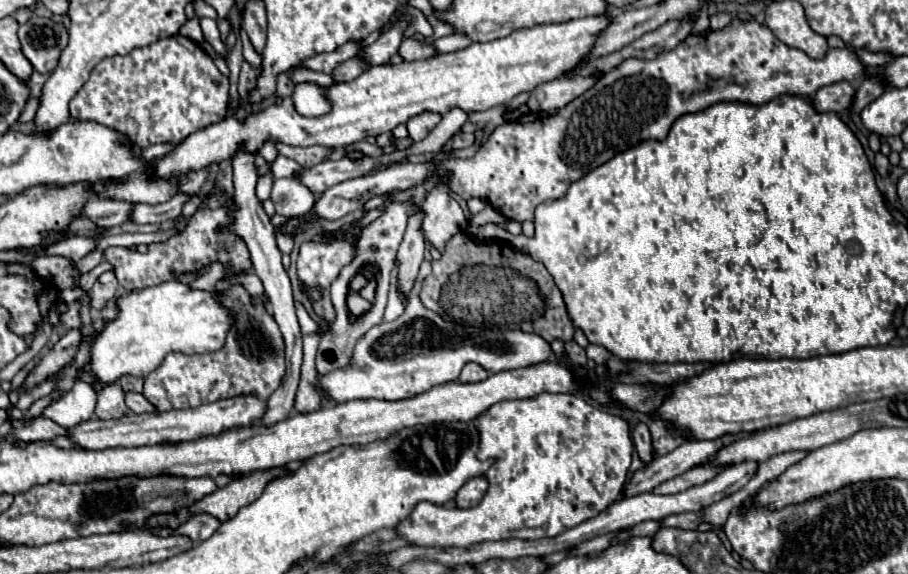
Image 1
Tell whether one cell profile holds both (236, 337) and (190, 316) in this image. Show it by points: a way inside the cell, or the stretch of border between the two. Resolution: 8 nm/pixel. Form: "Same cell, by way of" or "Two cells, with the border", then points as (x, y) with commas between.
Two cells, with the border (162, 363), (172, 353), (197, 355), (221, 350), (230, 328), (232, 316), (229, 314), (229, 309), (221, 306), (216, 301), (214, 291)

